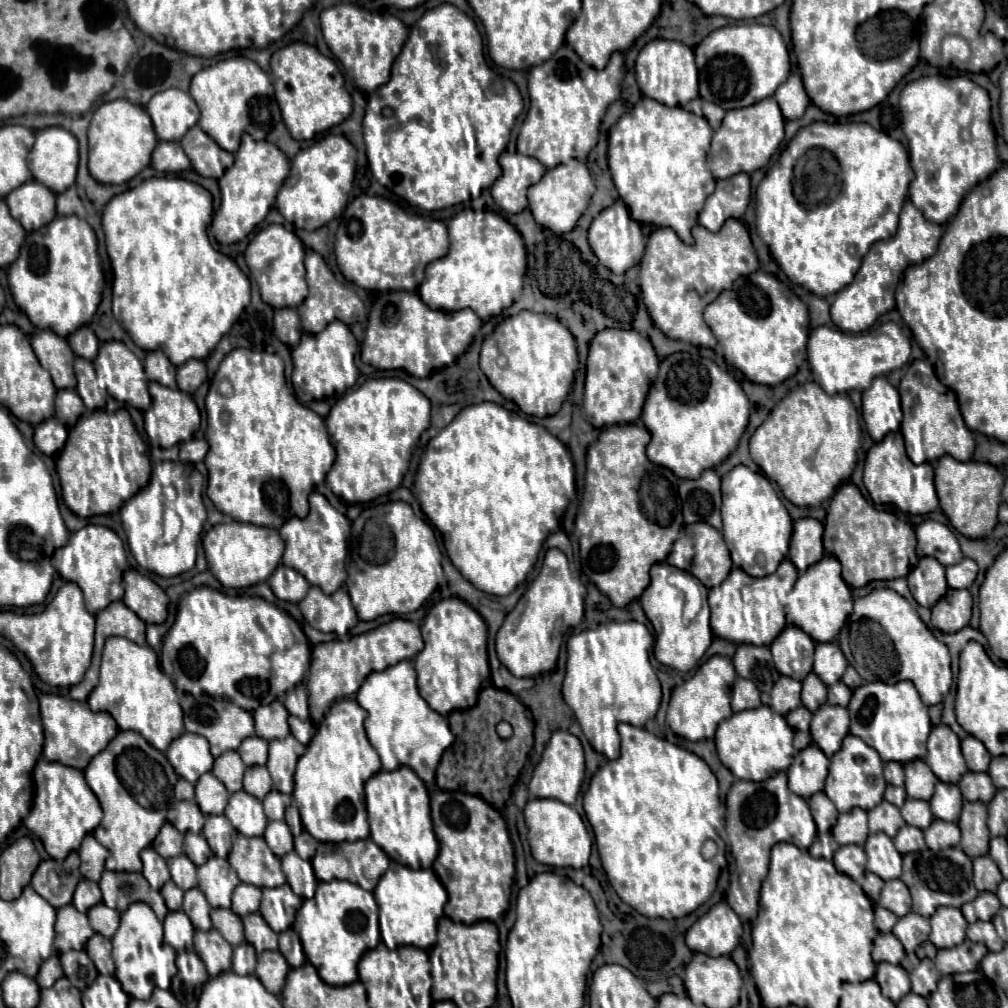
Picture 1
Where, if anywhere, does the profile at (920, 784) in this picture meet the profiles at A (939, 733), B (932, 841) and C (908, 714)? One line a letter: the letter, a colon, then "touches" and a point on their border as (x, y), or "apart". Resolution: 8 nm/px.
A: touches (931, 769)
B: apart
C: touches (913, 760)

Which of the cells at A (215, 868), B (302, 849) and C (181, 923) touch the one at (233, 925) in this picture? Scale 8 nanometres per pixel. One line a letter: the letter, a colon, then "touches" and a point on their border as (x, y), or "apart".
A: touches (221, 907)
B: apart
C: apart

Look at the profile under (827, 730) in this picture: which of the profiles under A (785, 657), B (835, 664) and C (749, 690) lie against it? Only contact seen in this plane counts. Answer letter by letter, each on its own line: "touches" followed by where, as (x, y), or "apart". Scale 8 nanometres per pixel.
A: apart
B: apart
C: apart

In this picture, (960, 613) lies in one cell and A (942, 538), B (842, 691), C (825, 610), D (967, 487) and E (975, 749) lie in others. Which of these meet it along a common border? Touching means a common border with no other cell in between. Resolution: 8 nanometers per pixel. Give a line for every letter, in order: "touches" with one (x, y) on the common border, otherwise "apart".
A: apart
B: apart
C: apart
D: apart
E: apart

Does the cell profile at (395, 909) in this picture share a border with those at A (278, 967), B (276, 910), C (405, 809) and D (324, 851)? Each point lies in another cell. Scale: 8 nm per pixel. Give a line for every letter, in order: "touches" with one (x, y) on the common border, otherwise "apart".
A: apart
B: apart
C: touches (409, 867)
D: touches (381, 876)

